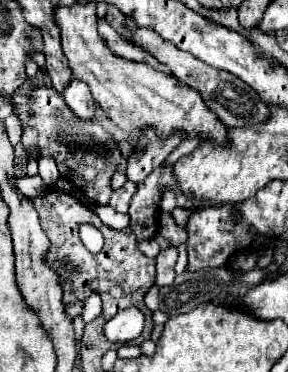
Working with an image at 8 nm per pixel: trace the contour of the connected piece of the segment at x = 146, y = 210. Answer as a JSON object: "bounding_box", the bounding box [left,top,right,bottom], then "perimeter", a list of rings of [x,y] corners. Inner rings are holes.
{"bounding_box":[129,163,185,241],"perimeter":[[[165,163],[137,185],[137,191],[129,205],[129,215],[131,215],[131,231],[139,241],[153,239],[157,235],[157,217],[159,217],[157,209],[161,205],[161,197],[165,189],[171,189],[175,197],[185,203],[185,197],[177,193],[173,167]]]}

